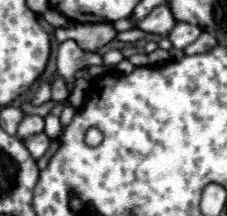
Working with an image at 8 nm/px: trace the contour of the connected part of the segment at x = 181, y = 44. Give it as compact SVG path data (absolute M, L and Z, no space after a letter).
M178 22L176 28L172 28L172 32L168 34L168 38L172 40L174 48L186 48L188 44L192 44L198 36L200 36L200 28L192 26L192 24L186 24L186 22Z

